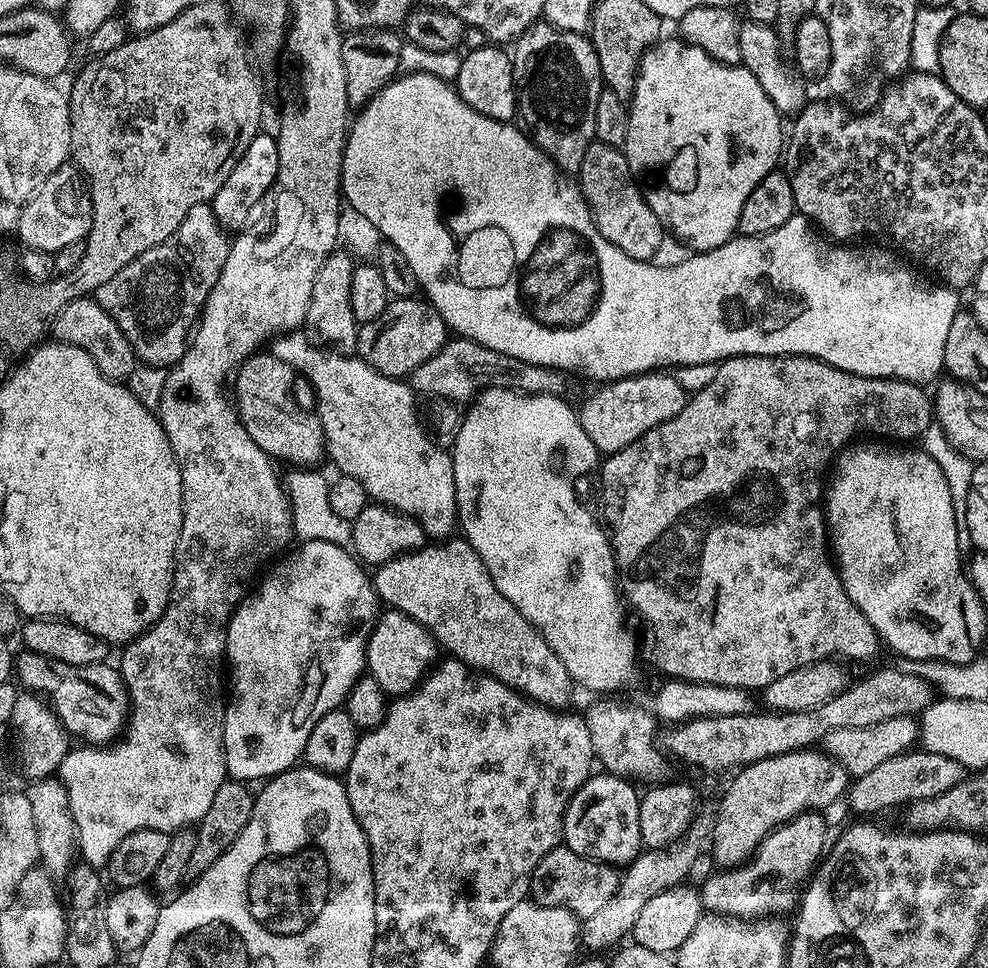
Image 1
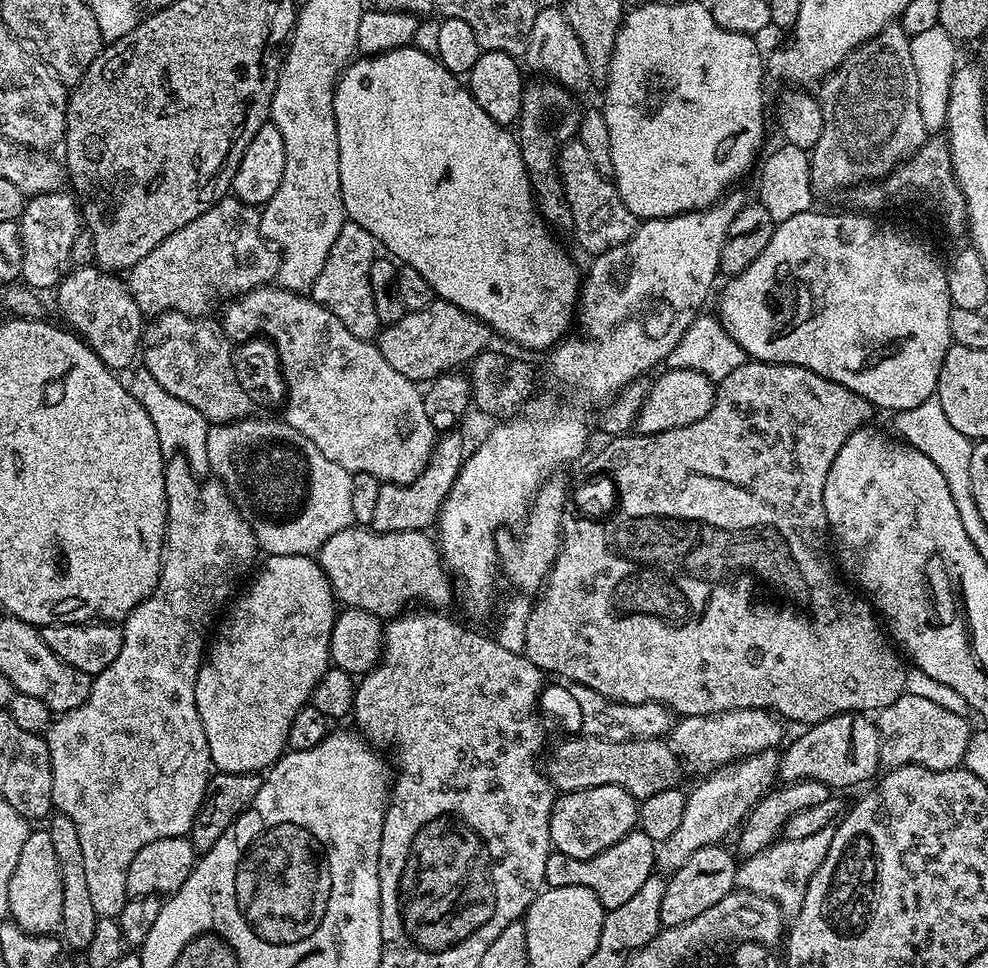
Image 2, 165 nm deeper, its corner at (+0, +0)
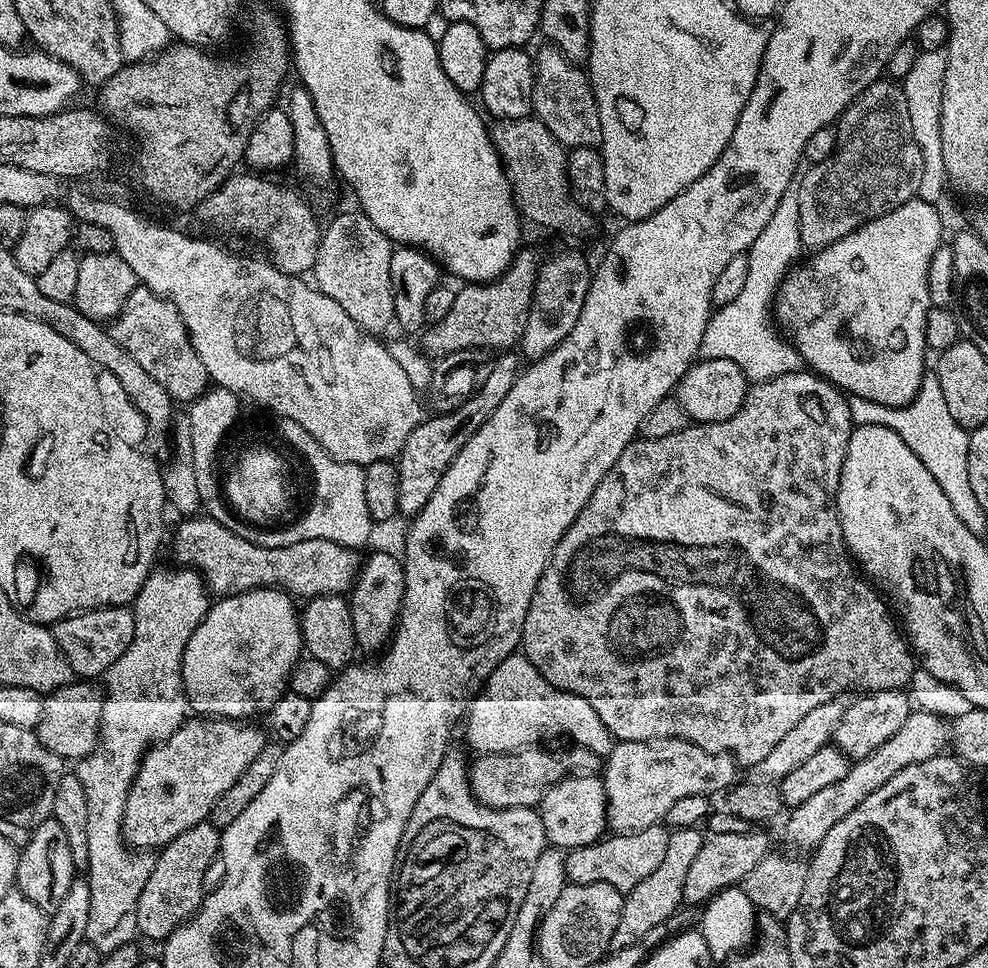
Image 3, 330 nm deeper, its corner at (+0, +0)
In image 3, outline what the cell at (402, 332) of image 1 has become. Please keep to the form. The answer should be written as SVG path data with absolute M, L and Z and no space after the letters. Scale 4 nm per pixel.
M517 251L505 272L486 284L465 283L454 298L454 306L441 320L431 321L423 329L423 351L429 357L439 358L458 350L487 348L512 350L520 343L520 335L526 326L526 314L532 301L532 287L538 267L538 256L532 252Z

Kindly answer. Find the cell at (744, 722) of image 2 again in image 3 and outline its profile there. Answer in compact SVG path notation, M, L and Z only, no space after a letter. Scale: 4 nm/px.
M621 740L613 743L610 754L602 764L602 779L608 803L608 828L613 833L637 832L646 830L646 826L661 823L667 817L670 806L690 794L702 794L711 797L712 792L727 793L737 783L738 765L736 759L726 752L707 752L702 746L685 740L647 740L630 742Z

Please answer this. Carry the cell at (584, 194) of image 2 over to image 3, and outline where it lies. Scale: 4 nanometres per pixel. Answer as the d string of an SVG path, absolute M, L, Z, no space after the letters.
M527 115L520 120L493 123L490 133L496 153L504 164L516 211L521 217L525 221L533 220L544 228L565 232L568 236L586 235L592 228L593 213L574 199L568 187L568 152L550 134L550 130L546 130L544 123Z

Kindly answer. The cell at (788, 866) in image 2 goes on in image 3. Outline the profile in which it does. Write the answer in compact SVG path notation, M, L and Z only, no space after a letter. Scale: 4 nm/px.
M912 711L902 722L902 730L890 738L890 742L882 742L874 754L866 758L855 761L847 770L846 774L834 786L826 786L823 790L818 790L818 794L806 798L796 808L791 809L787 814L788 821L784 824L784 836L796 848L808 848L814 850L830 834L830 830L850 810L862 806L878 786L883 786L898 774L898 770L906 770L906 766L914 766L914 762L926 762L926 758L934 758L941 755L949 747L952 739L952 730L949 721L942 716L935 716L926 712Z

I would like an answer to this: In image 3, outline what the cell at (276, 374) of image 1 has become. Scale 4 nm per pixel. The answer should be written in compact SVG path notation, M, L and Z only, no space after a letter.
M138 286L132 291L130 298L126 298L115 320L111 321L110 331L114 342L118 342L118 346L122 346L122 350L126 350L130 358L134 358L134 362L139 362L142 370L146 370L146 374L150 374L150 378L154 378L154 382L158 382L158 386L162 386L162 390L166 390L173 401L191 402L208 391L210 381L206 366L202 366L202 358L198 358L178 310L166 298L154 294L149 288Z

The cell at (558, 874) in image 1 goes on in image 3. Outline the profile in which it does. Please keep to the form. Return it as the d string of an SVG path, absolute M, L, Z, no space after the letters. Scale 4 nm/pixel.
M663 823L646 826L646 830L608 834L590 846L567 849L564 865L569 884L593 884L606 882L614 890L628 893L655 870L666 855L669 829Z

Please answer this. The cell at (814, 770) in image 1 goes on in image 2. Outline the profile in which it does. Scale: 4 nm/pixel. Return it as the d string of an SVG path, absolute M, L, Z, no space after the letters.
M843 712L834 718L826 718L805 727L801 732L804 733L792 745L789 743L780 752L778 776L781 781L813 780L822 782L830 790L836 790L852 788L863 780L871 781L881 771L880 729L871 715Z

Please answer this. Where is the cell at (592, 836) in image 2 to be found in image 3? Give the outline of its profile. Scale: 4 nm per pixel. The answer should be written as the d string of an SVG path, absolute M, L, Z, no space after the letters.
M599 775L566 776L544 791L538 805L542 818L542 830L546 830L548 844L567 850L578 846L590 846L601 839L608 828L608 803L603 779Z

